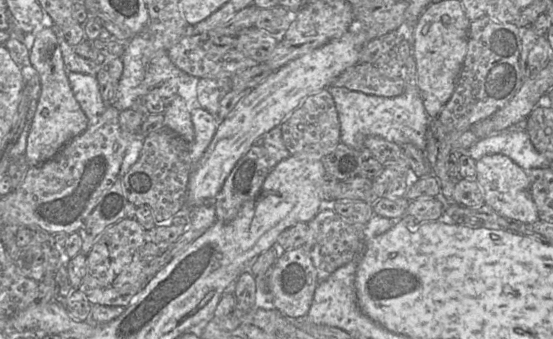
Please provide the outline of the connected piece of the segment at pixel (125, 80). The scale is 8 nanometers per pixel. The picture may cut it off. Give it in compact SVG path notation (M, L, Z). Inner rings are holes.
M147 29L128 40L122 56L122 62L123 72L116 93L116 101L113 104L119 112L126 109L134 109L147 116L150 113L148 113L144 105L144 96L152 88L158 87L161 83L171 78L179 79L180 82L181 80L192 78L192 76L183 72L172 63L166 51L153 51L153 44Z

